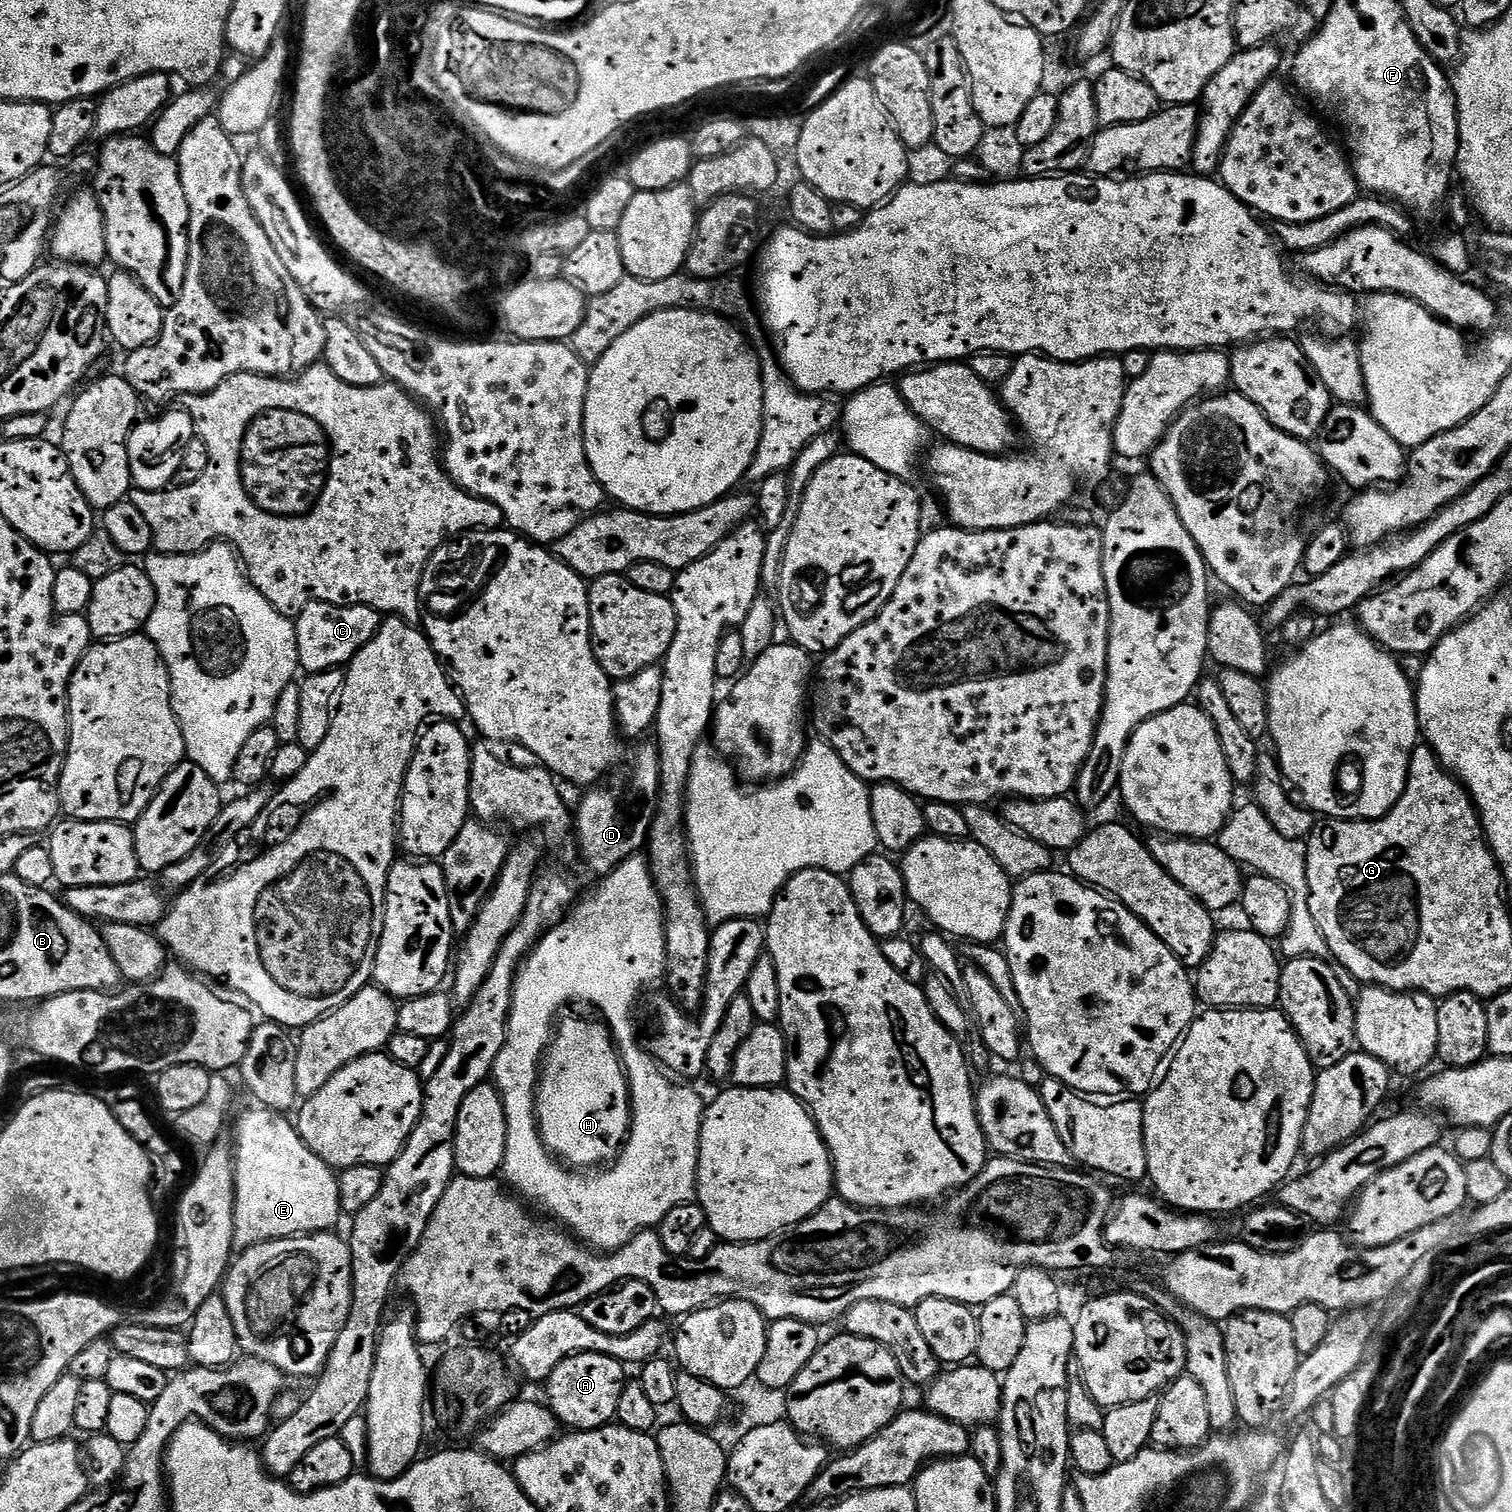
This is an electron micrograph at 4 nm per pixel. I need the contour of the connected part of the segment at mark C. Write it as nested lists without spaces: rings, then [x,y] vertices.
[[[311,600],[294,617],[296,625],[296,649],[300,659],[299,667],[305,673],[325,672],[331,668],[343,669],[376,637],[382,623],[381,613],[372,609],[371,604],[327,604]]]

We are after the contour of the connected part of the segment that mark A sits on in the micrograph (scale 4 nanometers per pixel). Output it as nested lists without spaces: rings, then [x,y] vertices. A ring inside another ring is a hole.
[[[578,1354],[566,1358],[548,1375],[547,1407],[561,1425],[569,1424],[572,1430],[589,1432],[595,1428],[605,1428],[616,1420],[618,1398],[626,1383],[625,1365],[606,1354]]]

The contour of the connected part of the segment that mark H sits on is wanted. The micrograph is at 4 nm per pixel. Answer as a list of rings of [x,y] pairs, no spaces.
[[[580,1016],[562,1020],[555,1029],[552,1042],[548,1045],[548,1051],[544,1053],[540,1065],[536,1085],[536,1125],[540,1128],[542,1142],[557,1161],[576,1170],[592,1170],[615,1161],[620,1155],[620,1149],[624,1147],[624,1141],[628,1139],[628,1130],[632,1126],[632,1099],[628,1093],[628,1076],[624,1073],[624,1063],[620,1061],[616,1041],[613,1040],[607,1024],[599,1019],[583,1020]]]

